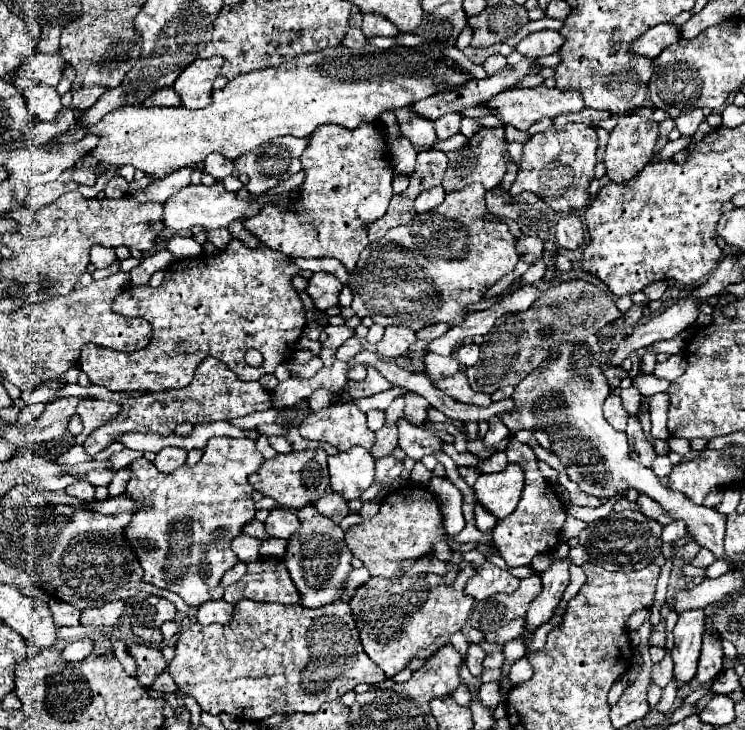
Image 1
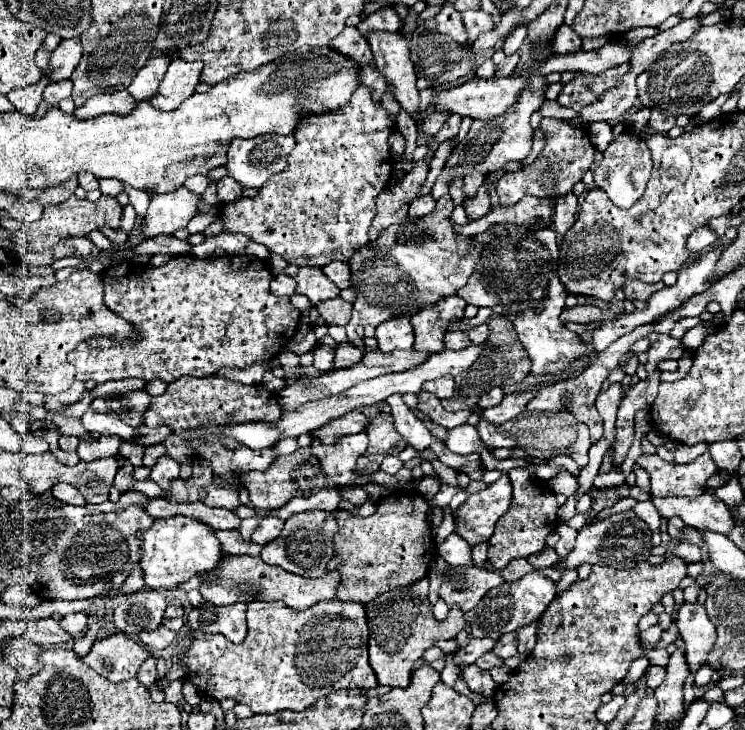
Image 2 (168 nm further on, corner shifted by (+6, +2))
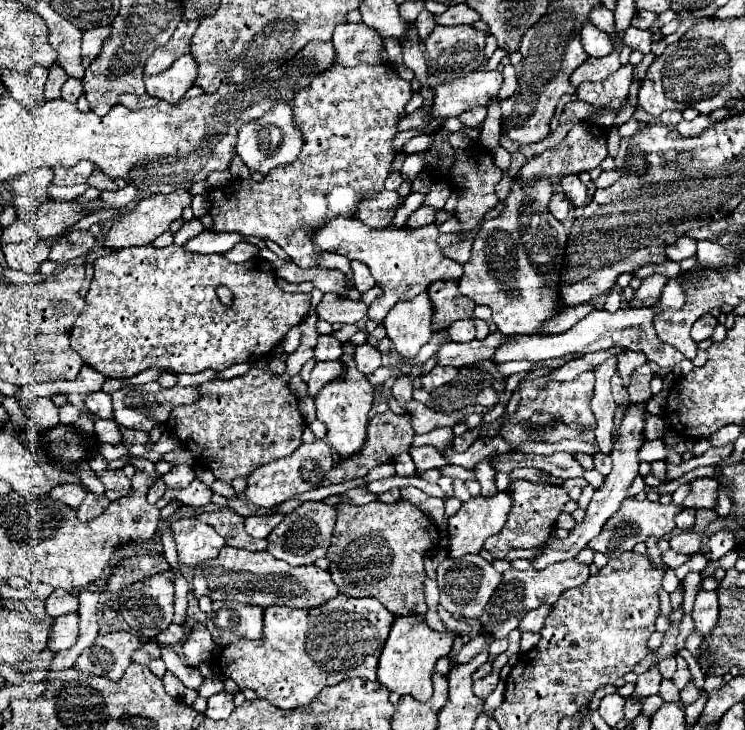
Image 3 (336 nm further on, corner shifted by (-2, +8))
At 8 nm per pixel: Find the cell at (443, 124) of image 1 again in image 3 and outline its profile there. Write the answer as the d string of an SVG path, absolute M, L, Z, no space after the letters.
M476 106L476 108L468 110L468 112L464 112L464 114L460 116L460 120L462 120L466 126L476 126L476 124L482 124L482 122L484 122L486 114L488 114L488 108Z

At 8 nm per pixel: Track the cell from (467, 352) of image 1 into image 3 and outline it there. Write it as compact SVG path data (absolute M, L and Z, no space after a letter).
M458 320L448 326L448 334L452 342L472 342L476 338L474 320Z

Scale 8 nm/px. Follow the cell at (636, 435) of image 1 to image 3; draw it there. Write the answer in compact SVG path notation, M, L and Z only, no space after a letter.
M704 314L702 318L698 318L694 322L694 326L692 326L692 338L696 342L702 342L702 340L706 340L706 338L712 336L712 332L714 332L716 326L718 326L718 320L712 314Z

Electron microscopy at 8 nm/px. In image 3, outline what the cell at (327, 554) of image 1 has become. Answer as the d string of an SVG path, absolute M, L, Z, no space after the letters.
M302 502L298 508L294 508L290 514L284 516L280 526L276 526L272 534L268 534L268 552L274 558L284 560L292 566L314 564L318 558L326 556L334 524L336 524L336 508L324 502Z

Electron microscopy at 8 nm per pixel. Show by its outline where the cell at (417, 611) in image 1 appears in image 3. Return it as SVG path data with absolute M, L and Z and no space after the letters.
M416 614L398 616L378 662L378 682L384 684L390 692L418 698L418 702L426 702L428 698L432 698L432 692L434 692L432 690L434 666L440 658L450 654L452 640L454 636L446 632L430 630L422 616L420 618L416 618Z

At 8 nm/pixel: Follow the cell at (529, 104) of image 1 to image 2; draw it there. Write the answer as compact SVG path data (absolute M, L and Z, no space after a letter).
M470 78L466 84L444 90L438 94L436 110L448 110L460 116L470 116L474 120L492 120L504 114L512 104L516 104L516 96L524 92L522 78L500 78L500 80L484 80L484 78Z

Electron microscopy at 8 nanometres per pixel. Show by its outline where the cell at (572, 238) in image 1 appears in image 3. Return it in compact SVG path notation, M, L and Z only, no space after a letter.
M578 176L562 178L562 180L560 180L560 188L562 188L562 192L574 202L574 206L584 206L588 194L586 194L586 186L580 182Z

